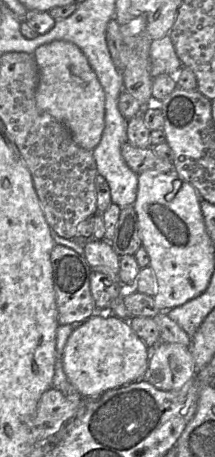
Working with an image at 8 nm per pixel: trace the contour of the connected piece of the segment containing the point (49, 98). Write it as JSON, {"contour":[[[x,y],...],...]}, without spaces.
{"contour":[[[56,40],[39,46],[33,57],[39,70],[38,109],[63,123],[78,146],[93,151],[105,127],[105,95],[86,56],[75,44]]]}

